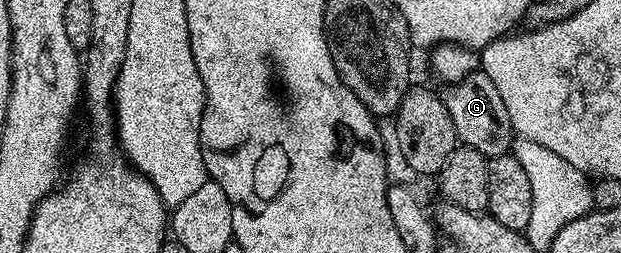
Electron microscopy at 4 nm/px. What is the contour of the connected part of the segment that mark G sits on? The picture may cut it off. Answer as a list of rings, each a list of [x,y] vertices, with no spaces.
[[[481,71],[469,73],[463,81],[451,84],[444,100],[448,107],[448,115],[452,115],[452,123],[456,127],[456,135],[461,144],[480,151],[487,159],[499,157],[511,152],[514,144],[515,132],[508,119],[508,110],[500,100],[492,79]]]

